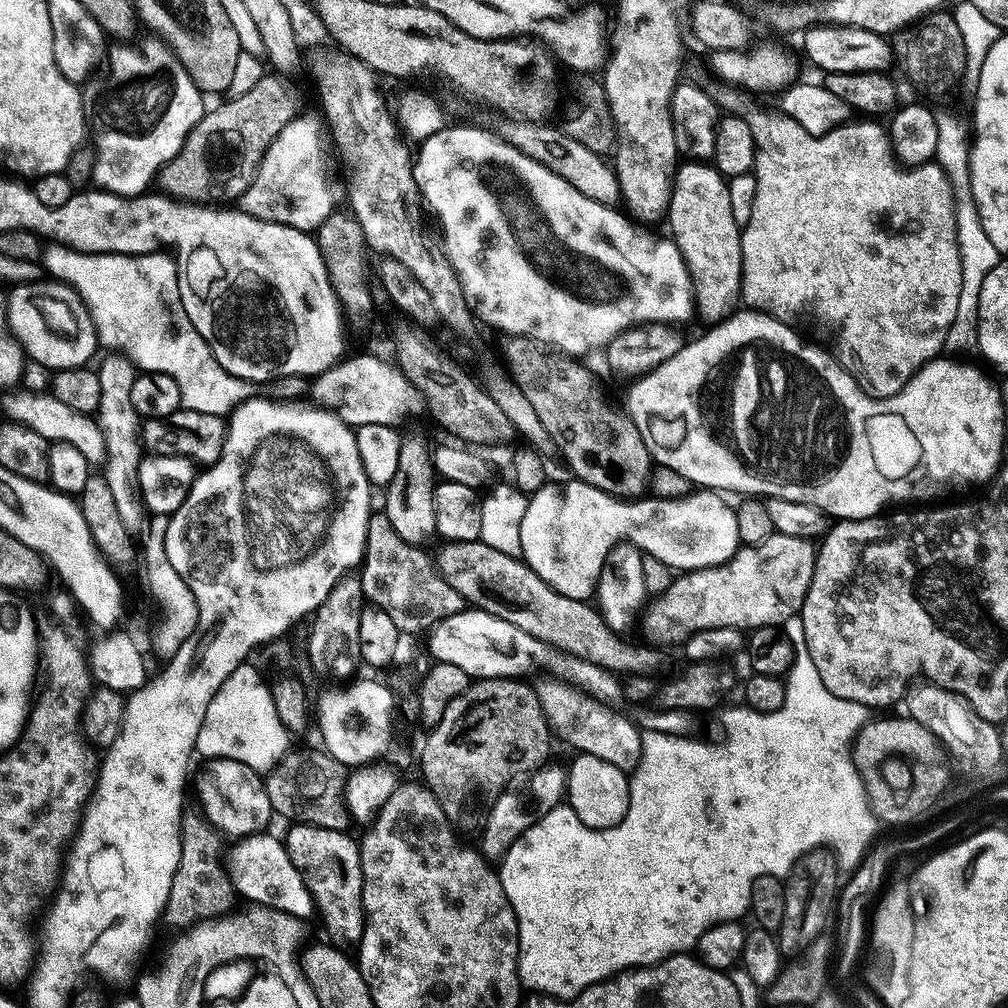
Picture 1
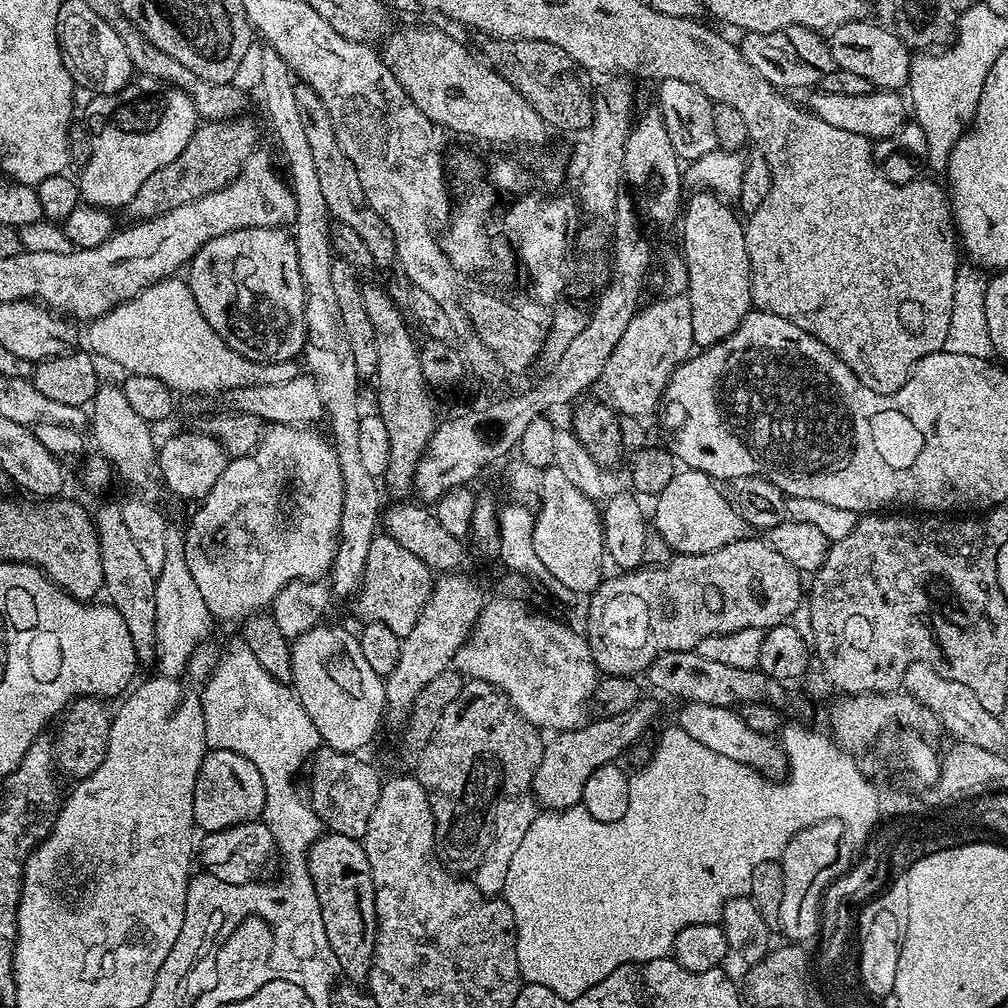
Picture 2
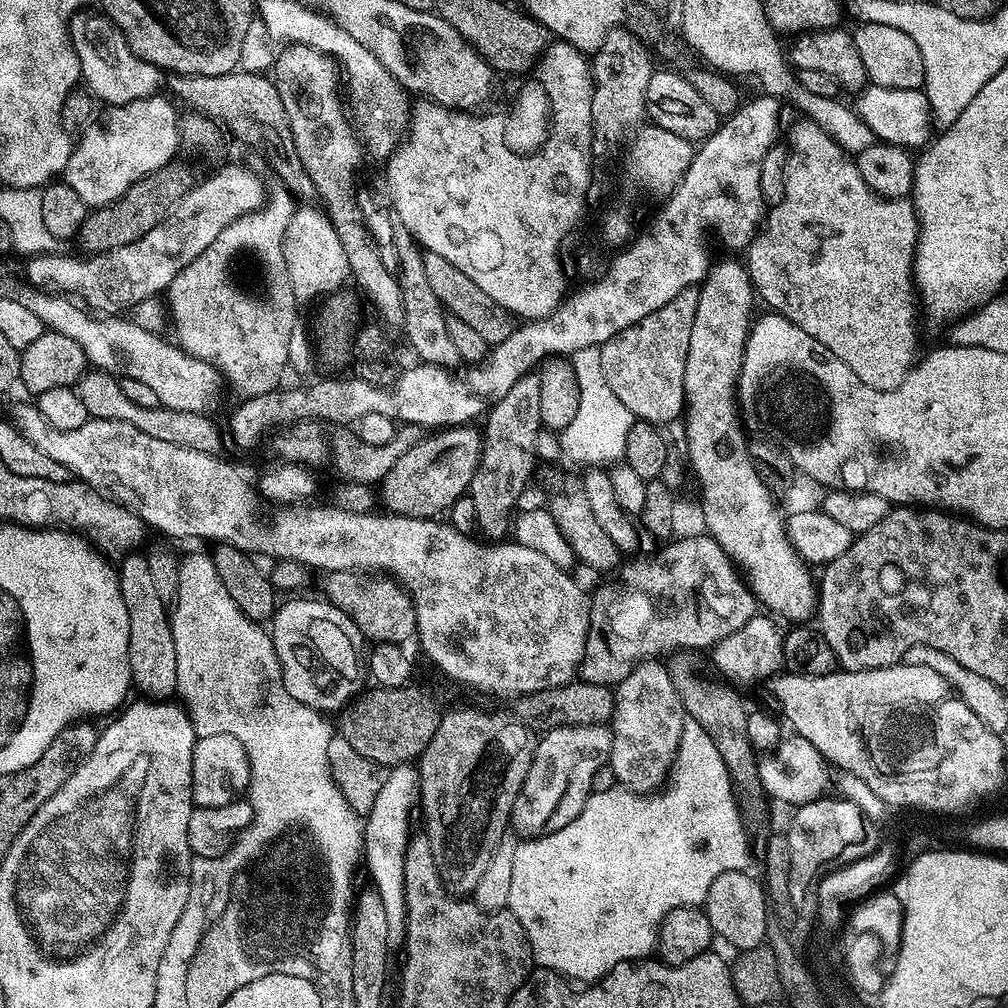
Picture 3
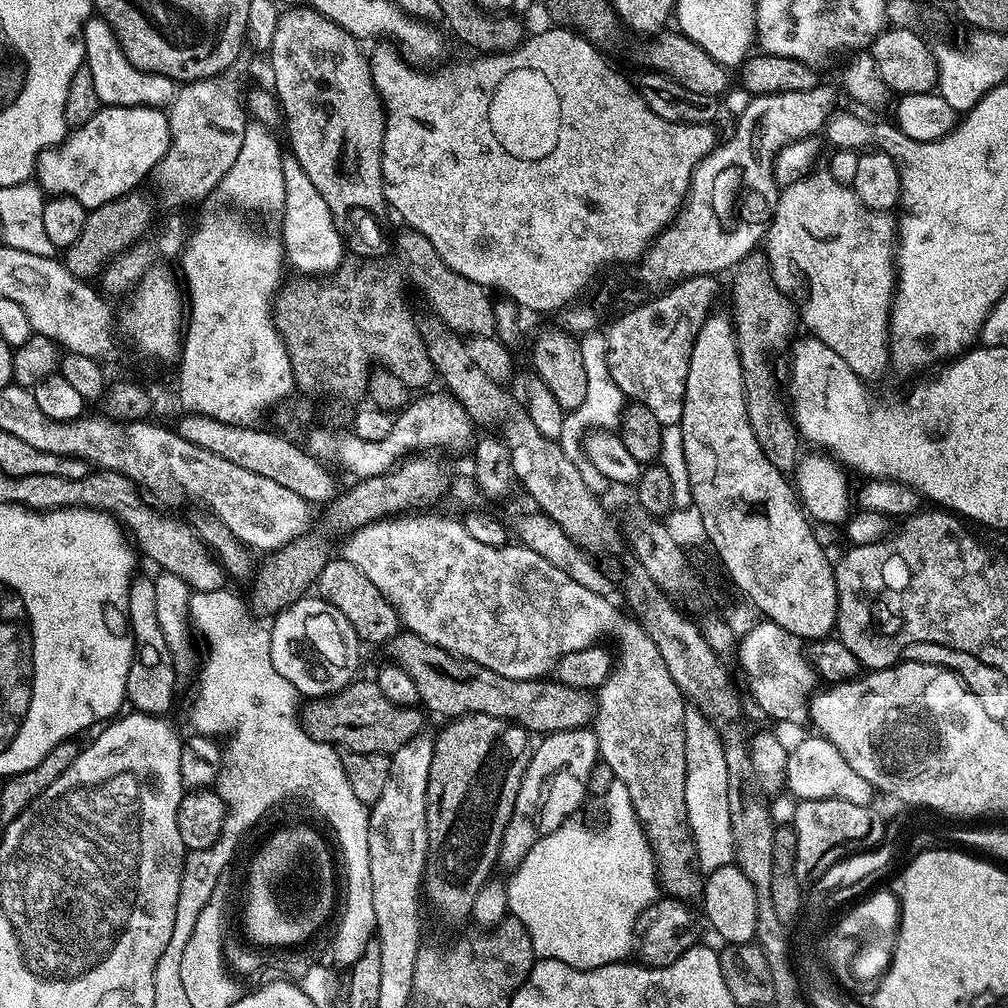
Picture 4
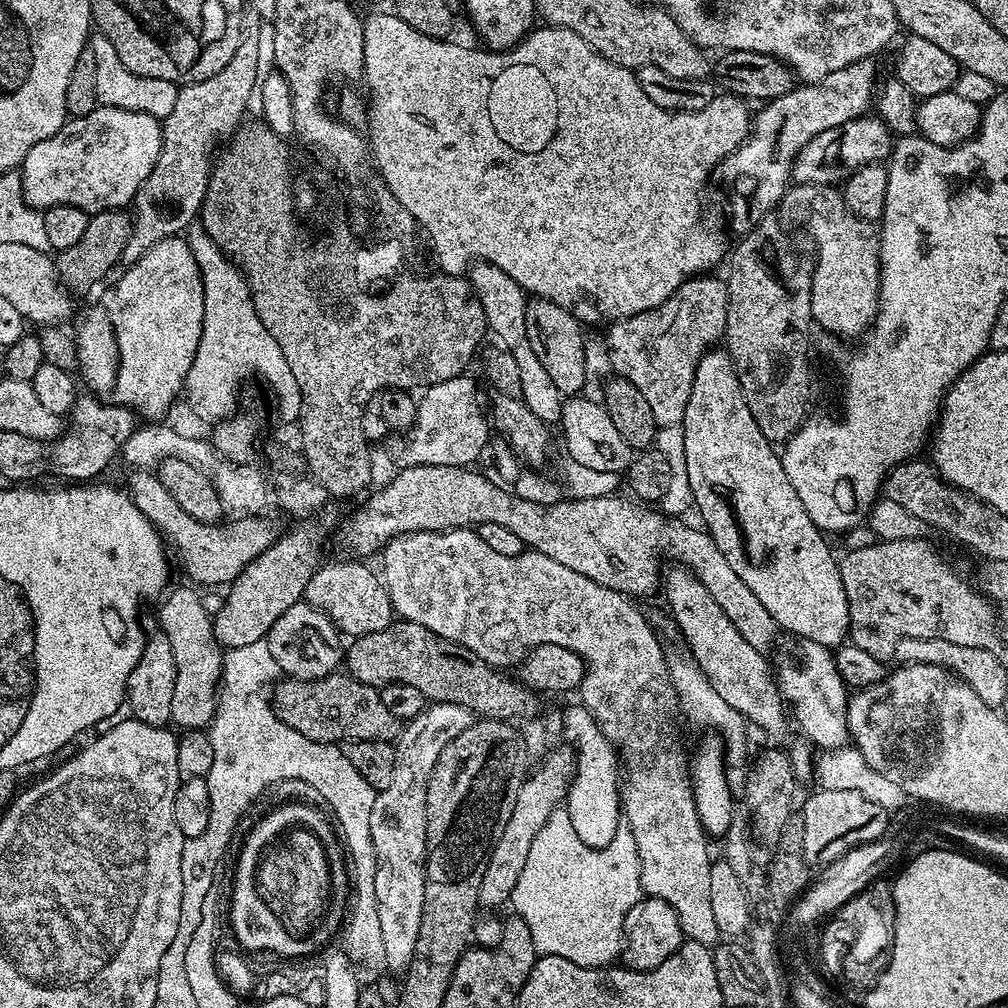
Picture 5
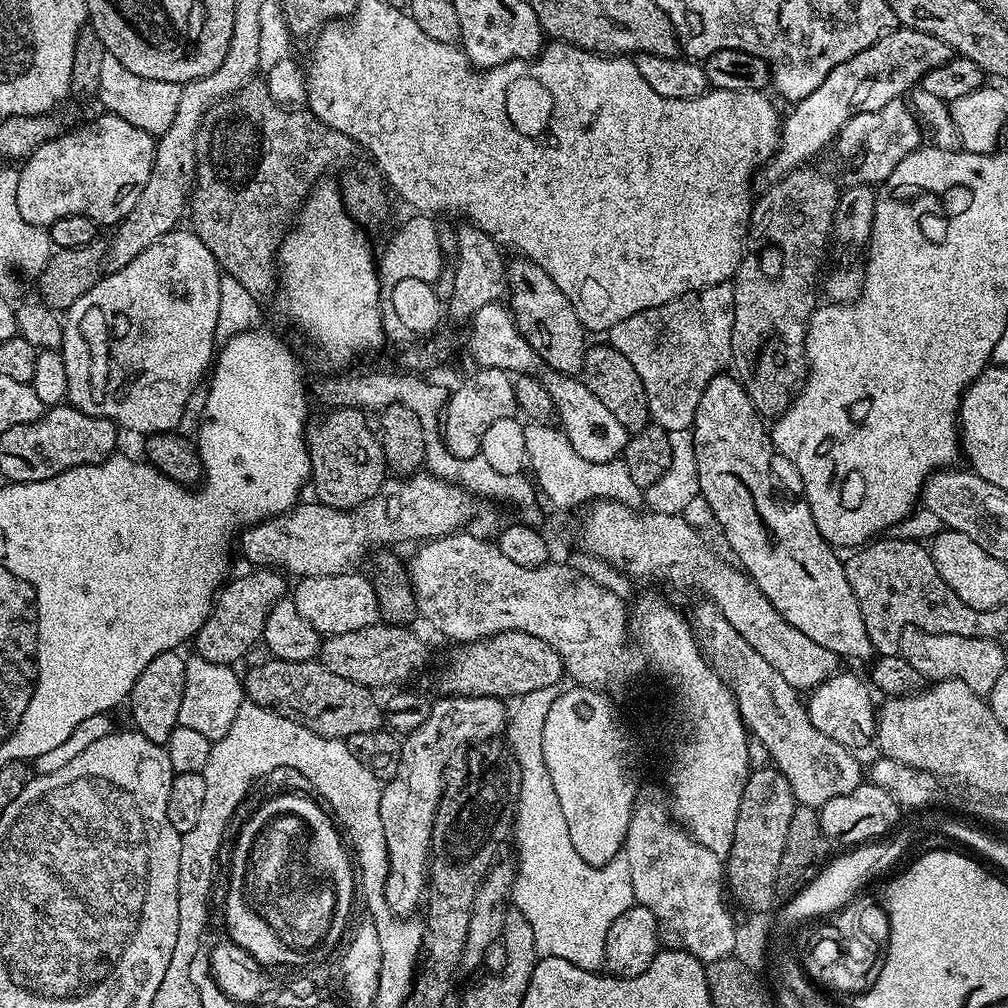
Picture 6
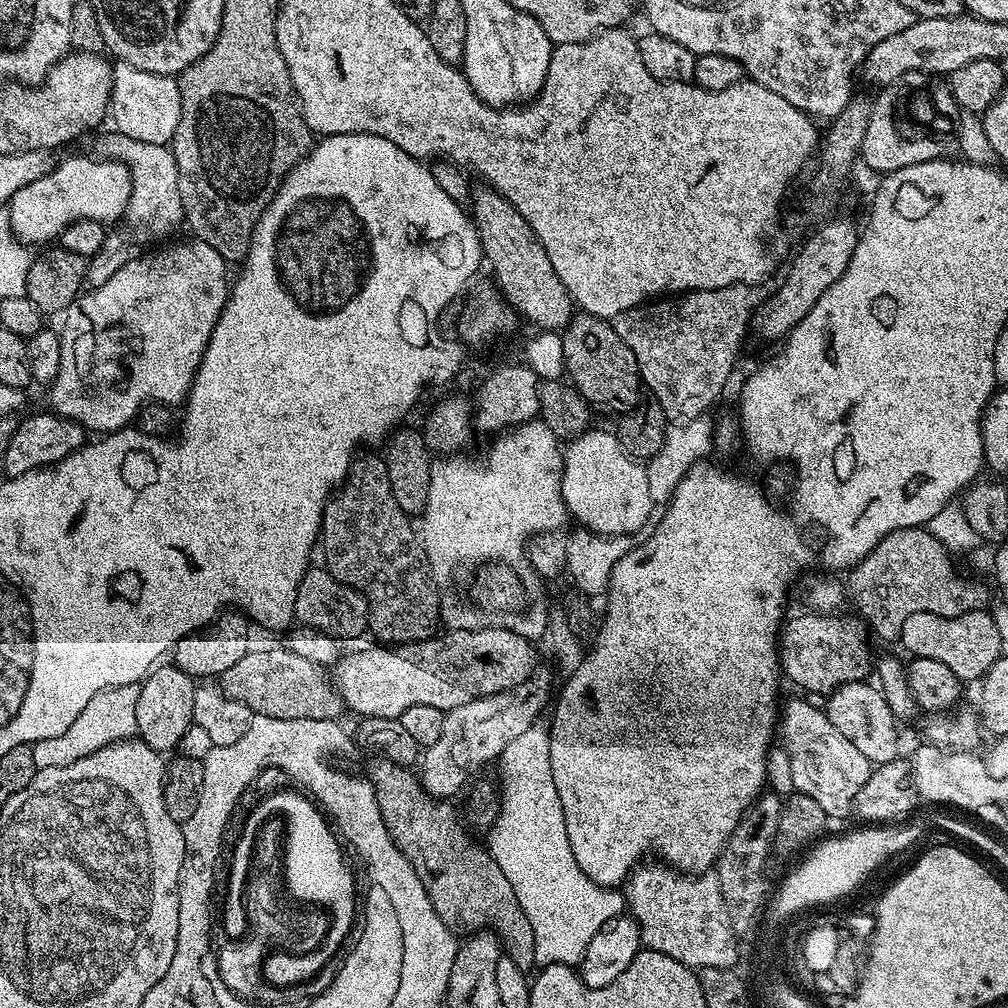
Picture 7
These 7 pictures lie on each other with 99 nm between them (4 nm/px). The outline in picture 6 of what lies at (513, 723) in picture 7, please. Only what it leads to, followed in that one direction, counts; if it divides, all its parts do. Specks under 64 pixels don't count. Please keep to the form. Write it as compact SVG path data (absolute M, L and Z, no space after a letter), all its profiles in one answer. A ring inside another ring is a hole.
M444 696L437 699L430 710L430 718L426 718L426 722L422 722L422 726L418 726L418 730L407 733L406 739L402 743L402 758L398 762L398 774L394 774L392 780L387 781L383 785L380 794L380 813L382 814L382 834L386 834L386 850L388 851L388 877L385 882L385 901L388 903L389 910L395 917L408 918L413 915L412 912L416 907L421 907L422 897L426 892L426 877L430 872L430 849L432 847L432 823L436 817L436 811L440 805L440 799L444 797L444 786L446 777L444 771L448 768L448 759L451 758L452 752L456 752L460 747L471 746L482 740L490 740L499 737L505 731L506 721L508 719L508 708L503 699L495 696Z

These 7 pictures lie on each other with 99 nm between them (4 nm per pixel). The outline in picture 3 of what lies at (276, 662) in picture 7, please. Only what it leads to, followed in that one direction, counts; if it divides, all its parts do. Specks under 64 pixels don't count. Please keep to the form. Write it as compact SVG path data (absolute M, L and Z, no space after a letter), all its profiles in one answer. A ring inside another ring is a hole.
M416 682L403 684L401 688L376 686L373 689L355 705L356 713L342 728L342 735L350 742L350 746L354 746L354 750L358 750L358 754L362 754L362 758L370 758L370 762L385 769L391 770L397 765L415 761L426 750L430 738L434 738L434 730L438 730L440 725L442 708Z

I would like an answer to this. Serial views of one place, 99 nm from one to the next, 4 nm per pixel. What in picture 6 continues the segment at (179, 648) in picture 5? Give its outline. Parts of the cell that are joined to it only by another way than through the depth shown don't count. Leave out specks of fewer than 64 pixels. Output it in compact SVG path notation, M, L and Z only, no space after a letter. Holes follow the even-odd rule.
M195 654L189 655L187 659L185 659L184 665L186 666L186 686L182 686L182 702L180 702L180 710L178 712L178 724L187 726L190 728L190 730L200 731L200 733L205 735L209 741L216 743L226 736L227 731L230 730L231 726L234 724L234 718L237 717L238 710L242 708L245 703L246 697L244 694L244 686L242 683L241 673L236 673L237 669L231 664L206 662L206 658L202 658L201 656Z

